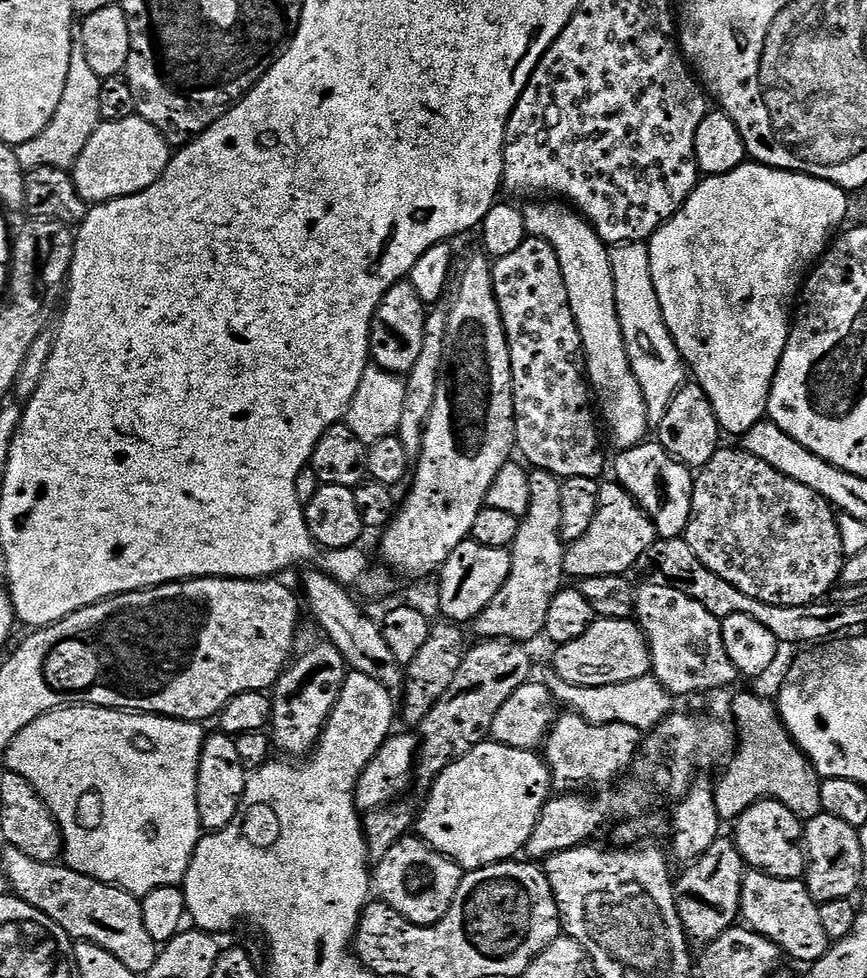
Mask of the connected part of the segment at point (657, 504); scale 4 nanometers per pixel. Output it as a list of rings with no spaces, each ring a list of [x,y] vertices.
[[[645,442],[633,448],[626,448],[619,455],[620,457],[614,460],[617,476],[615,479],[652,519],[657,537],[661,540],[675,540],[683,537],[694,515],[693,469],[669,454],[664,445],[659,442],[653,442],[653,444]]]

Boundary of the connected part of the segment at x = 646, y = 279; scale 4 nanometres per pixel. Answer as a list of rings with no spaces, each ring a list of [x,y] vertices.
[[[633,242],[617,247],[612,252],[612,269],[616,283],[616,309],[620,312],[620,325],[632,373],[640,383],[649,421],[656,422],[667,414],[684,380],[684,372],[686,376],[686,360],[658,302],[650,272],[647,243]]]

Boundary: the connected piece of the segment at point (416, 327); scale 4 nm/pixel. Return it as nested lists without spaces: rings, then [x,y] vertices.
[[[401,282],[394,285],[384,295],[380,309],[376,311],[376,319],[372,321],[371,355],[375,363],[383,371],[393,374],[407,374],[418,362],[424,345],[428,312],[421,289],[415,288],[410,282]]]

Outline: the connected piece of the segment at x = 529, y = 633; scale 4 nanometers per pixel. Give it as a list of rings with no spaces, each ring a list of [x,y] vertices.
[[[533,471],[530,476],[530,506],[520,522],[518,538],[510,549],[512,569],[510,578],[484,611],[483,635],[501,640],[519,640],[529,642],[548,627],[548,618],[552,614],[552,603],[562,590],[566,580],[564,554],[566,542],[560,533],[562,526],[562,490],[561,477],[551,472]]]

